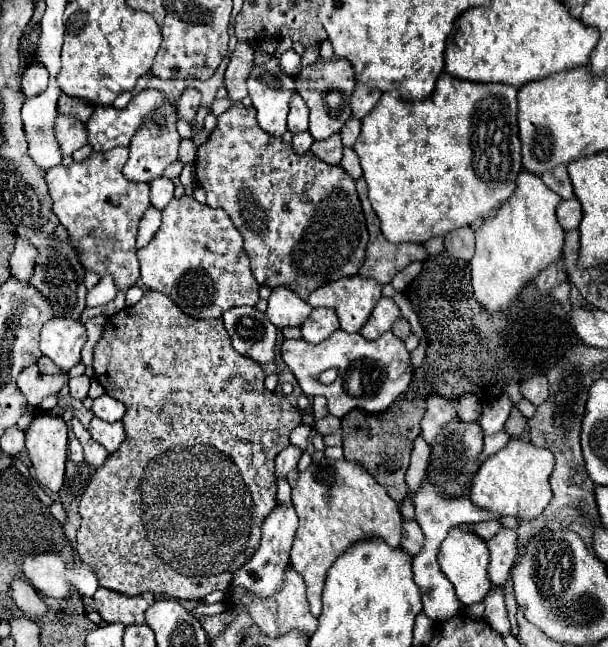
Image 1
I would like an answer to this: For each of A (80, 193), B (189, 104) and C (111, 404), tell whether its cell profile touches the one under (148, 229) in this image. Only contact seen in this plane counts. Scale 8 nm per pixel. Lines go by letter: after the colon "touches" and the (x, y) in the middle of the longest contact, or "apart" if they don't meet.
A: touches (137, 228)
B: apart
C: apart

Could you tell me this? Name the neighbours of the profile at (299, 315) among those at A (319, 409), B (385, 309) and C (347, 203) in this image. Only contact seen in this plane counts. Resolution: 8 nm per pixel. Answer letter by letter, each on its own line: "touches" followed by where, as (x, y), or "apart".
A: apart
B: apart
C: touches (291, 290)

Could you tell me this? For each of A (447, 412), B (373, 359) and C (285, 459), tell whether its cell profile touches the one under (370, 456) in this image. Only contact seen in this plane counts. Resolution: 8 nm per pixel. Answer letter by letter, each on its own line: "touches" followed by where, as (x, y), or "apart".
A: touches (422, 416)
B: touches (371, 413)
C: apart

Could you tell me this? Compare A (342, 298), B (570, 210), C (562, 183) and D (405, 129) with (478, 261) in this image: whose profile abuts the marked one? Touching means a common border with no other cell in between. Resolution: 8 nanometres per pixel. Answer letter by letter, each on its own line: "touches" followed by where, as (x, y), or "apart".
A: apart
B: touches (557, 219)
C: touches (550, 188)
D: touches (513, 191)

